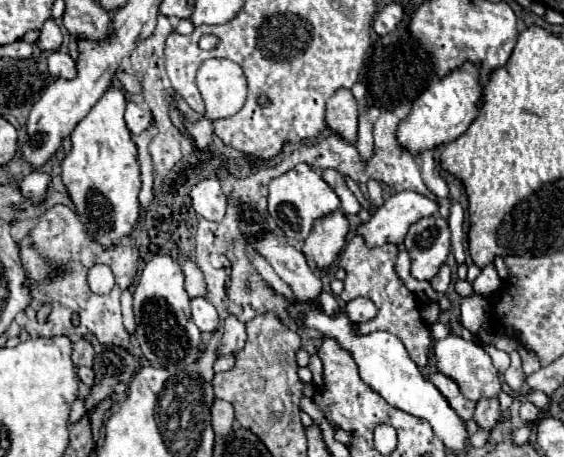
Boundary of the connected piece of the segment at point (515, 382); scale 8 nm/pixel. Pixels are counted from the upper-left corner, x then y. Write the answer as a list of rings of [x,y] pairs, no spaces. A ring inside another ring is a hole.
[[[517,351],[511,353],[511,367],[505,371],[505,381],[507,385],[513,389],[513,391],[519,391],[523,387],[523,381],[525,381],[525,375],[523,375],[523,369],[521,369],[521,359],[517,355]]]

